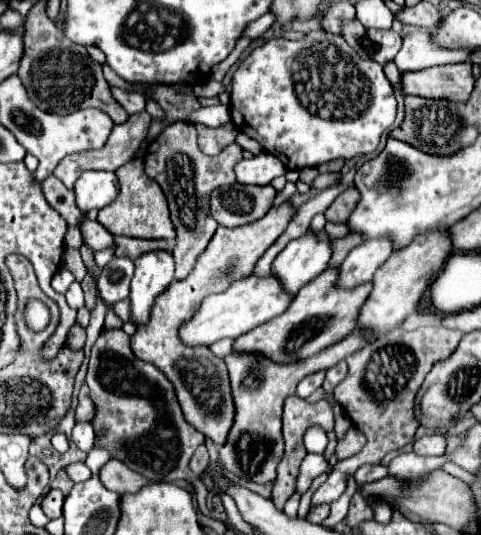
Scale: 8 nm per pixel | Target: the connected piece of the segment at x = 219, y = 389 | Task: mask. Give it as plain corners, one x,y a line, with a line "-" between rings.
281,204
279,208
271,208
261,220
239,226
225,228
219,226
215,236
211,238
207,250
199,256
195,270
185,280
175,280
157,300
151,310
151,320
143,326
137,326
135,336
131,336
131,350
137,358
145,362
153,362
173,384
177,400
181,402
181,410
185,420
211,438
217,446
225,444
225,436
233,426
233,394
229,386
229,374
223,358
215,356
207,346
185,346
179,338
181,322
187,322
201,306
203,298
209,294
225,292
229,284
245,278
253,272
255,262
263,256
263,252
285,232
289,220
293,218
295,208
289,204

